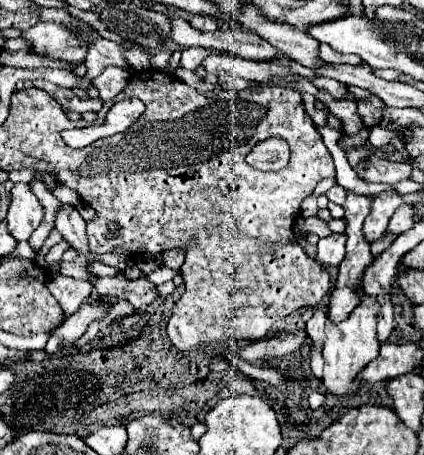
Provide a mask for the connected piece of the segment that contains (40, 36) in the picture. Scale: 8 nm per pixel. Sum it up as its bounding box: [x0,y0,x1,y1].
[23,24,85,68]

